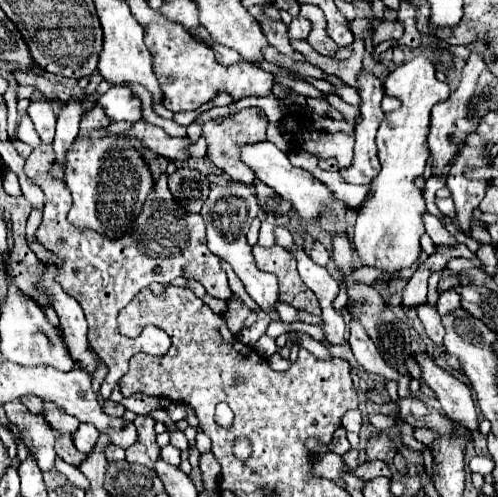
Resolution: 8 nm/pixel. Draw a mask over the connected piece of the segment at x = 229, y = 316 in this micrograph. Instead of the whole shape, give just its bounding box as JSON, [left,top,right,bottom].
[225,297,249,335]

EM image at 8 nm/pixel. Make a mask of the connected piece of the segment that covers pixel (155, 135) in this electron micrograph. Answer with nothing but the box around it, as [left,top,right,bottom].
[125,121,191,159]

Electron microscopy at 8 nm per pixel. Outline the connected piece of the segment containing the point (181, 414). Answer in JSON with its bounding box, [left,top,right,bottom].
[167,403,193,421]

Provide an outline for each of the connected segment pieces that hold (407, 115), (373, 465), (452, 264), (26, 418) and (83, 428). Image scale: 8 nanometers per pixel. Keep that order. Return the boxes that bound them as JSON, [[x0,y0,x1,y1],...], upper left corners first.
[[353,53,449,277],[347,461,391,481],[445,257,481,273],[5,401,55,471],[75,423,99,453]]

